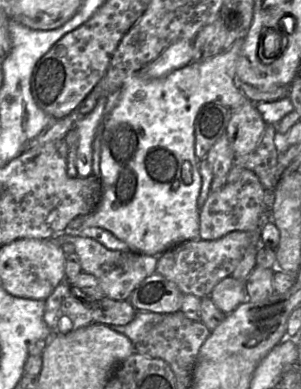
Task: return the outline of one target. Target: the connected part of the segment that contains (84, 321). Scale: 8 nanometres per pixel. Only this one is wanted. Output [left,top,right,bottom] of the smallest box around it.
[43,278,95,336]

